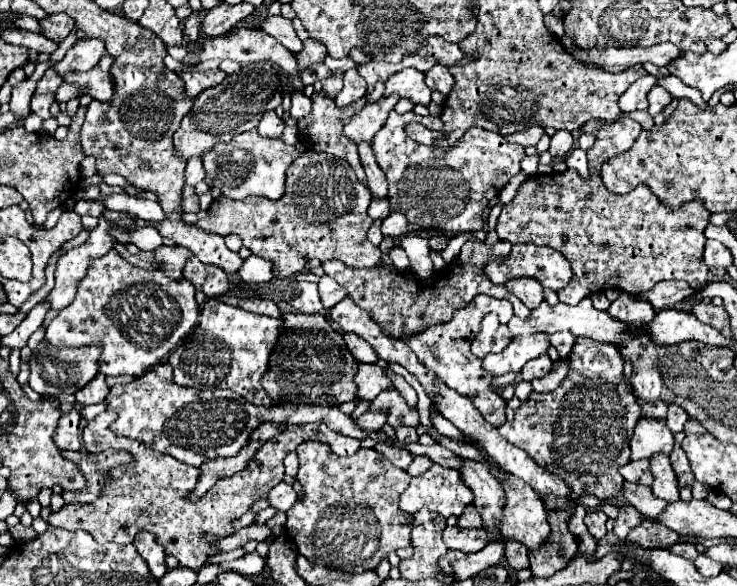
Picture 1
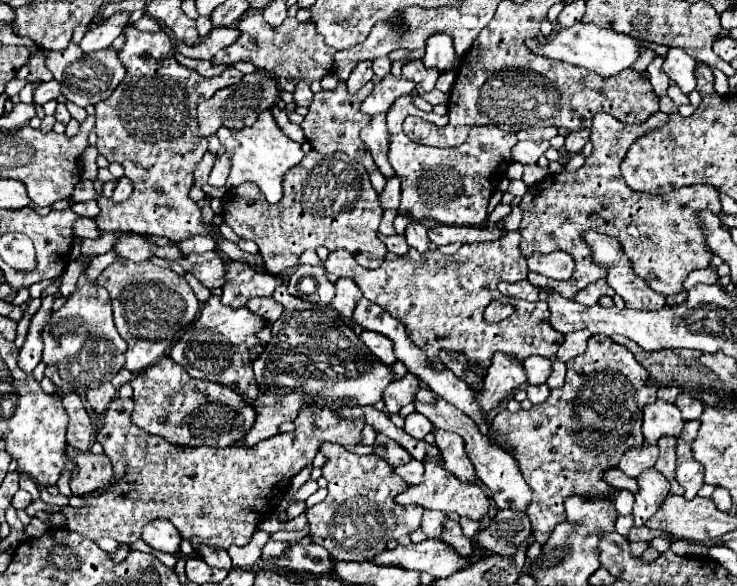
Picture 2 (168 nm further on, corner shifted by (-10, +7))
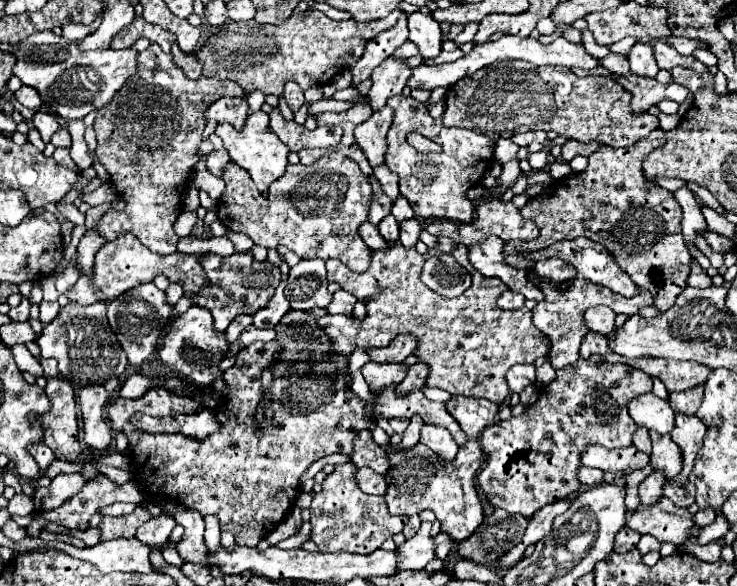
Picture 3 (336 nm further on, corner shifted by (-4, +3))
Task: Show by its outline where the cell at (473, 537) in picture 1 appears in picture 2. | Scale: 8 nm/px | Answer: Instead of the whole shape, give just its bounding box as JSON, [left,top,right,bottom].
[440,520,472,556]

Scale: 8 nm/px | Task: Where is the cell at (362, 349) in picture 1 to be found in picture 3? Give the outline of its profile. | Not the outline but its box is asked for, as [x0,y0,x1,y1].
[368,336,416,364]

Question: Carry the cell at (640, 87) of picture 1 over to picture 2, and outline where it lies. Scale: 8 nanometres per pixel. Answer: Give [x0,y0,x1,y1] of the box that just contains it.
[648,56,668,96]

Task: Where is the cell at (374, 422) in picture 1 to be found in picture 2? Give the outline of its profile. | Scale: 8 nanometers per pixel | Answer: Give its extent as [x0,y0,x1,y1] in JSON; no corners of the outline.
[384,374,420,414]

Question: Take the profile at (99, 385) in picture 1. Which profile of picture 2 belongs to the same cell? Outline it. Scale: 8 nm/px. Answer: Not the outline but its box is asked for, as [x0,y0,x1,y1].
[86,382,116,414]

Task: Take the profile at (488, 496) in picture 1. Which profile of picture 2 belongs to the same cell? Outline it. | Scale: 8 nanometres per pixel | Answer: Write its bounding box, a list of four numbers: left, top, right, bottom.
[432,430,478,482]

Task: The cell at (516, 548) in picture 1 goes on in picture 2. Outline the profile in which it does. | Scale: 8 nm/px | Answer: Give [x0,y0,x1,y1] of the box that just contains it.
[476,510,532,556]

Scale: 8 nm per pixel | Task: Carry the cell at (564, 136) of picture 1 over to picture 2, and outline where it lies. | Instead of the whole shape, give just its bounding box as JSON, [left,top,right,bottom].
[564,130,590,154]

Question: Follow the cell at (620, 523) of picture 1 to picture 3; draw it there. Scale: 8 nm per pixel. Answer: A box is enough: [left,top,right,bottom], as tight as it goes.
[638,472,666,506]

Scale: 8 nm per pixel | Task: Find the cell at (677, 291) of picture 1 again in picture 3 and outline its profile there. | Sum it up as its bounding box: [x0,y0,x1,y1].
[688,262,712,288]

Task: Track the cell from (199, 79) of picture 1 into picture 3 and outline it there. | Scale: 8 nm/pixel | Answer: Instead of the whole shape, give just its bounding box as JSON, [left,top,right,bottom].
[172,44,202,80]

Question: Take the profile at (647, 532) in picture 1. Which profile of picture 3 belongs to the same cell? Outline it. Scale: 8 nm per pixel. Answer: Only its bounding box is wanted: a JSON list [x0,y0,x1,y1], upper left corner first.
[614,526,640,552]

